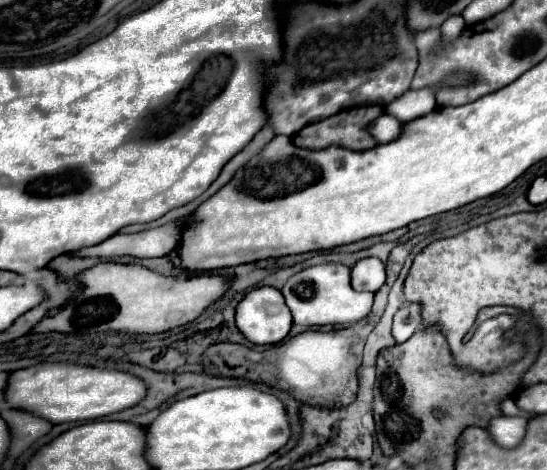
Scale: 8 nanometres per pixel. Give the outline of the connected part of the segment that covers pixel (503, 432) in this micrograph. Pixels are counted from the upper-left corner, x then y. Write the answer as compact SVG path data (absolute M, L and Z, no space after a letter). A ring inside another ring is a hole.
M497 416L489 422L487 432L497 446L505 450L513 450L523 442L527 424L529 424L529 418L523 418L523 416L513 416L513 418Z

